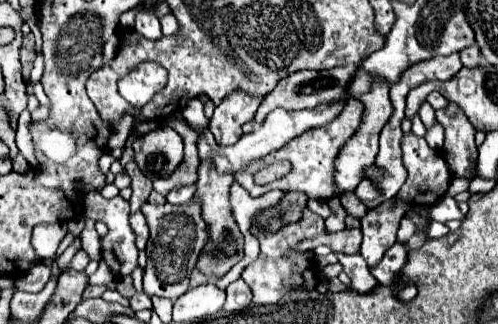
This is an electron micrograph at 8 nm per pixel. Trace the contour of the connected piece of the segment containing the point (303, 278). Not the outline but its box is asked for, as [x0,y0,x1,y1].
[241,208,327,306]

